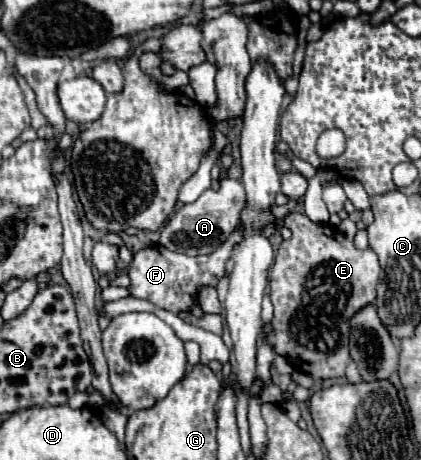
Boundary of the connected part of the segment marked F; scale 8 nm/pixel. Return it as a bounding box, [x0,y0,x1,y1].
[128,228,244,314]

